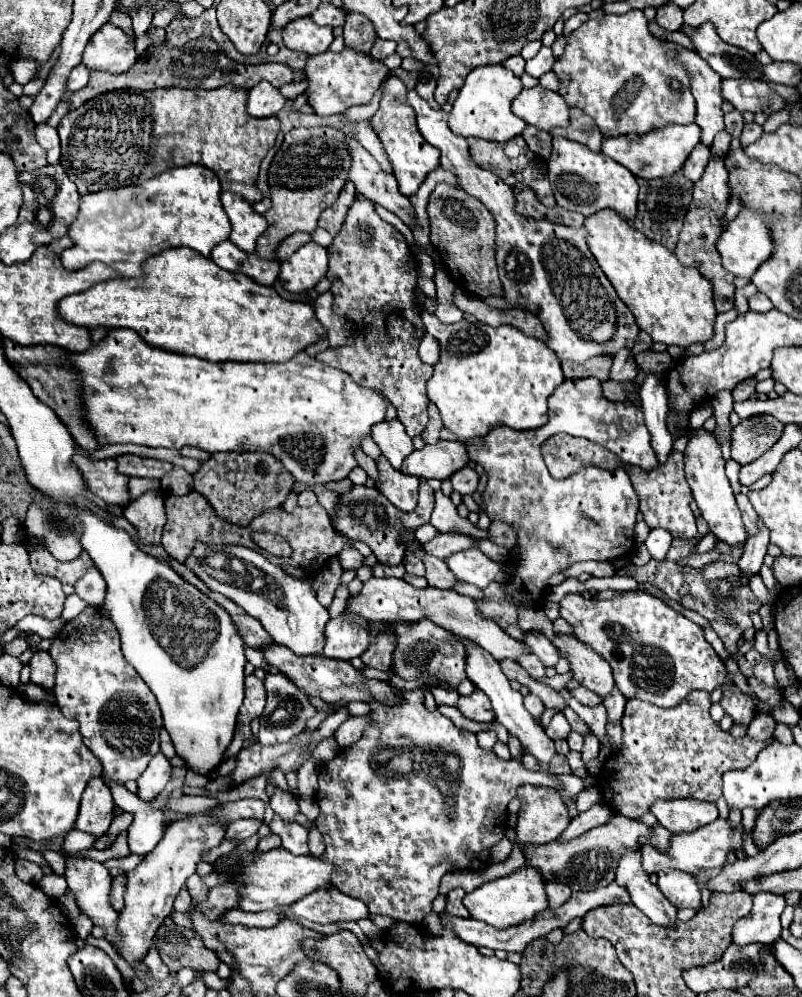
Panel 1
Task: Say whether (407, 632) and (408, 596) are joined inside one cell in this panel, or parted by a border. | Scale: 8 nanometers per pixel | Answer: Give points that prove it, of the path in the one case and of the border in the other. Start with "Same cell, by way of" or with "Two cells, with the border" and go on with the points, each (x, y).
Two cells, with the border (392, 625), (401, 620), (416, 622), (420, 619), (428, 618), (464, 640)

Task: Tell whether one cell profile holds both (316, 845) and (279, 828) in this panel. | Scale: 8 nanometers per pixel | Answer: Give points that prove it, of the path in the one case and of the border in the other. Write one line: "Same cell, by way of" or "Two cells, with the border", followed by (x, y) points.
Two cells, with the border (297, 822), (300, 823), (300, 825), (303, 825), (304, 827), (308, 828), (308, 847), (310, 850), (310, 854)

